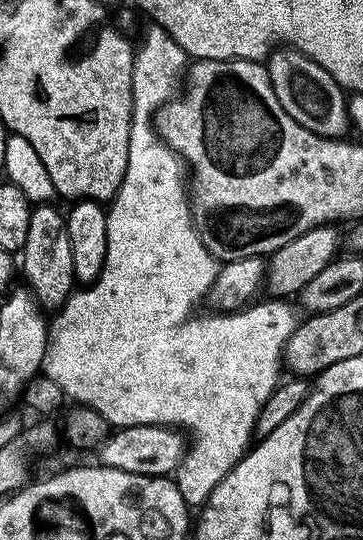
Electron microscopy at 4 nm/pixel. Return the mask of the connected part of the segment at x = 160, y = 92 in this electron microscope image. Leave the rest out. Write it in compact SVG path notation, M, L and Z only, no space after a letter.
M153 23L147 24L146 34L142 42L137 42L132 67L132 127L128 135L128 167L124 171L124 179L116 191L113 201L109 202L106 209L108 219L108 255L104 259L104 267L98 278L89 282L85 287L75 288L70 298L65 301L61 309L57 310L48 321L48 339L46 350L42 360L42 373L56 387L60 387L63 398L79 405L86 405L94 409L112 427L124 425L168 425L179 427L188 434L186 453L182 456L182 462L174 472L174 482L184 503L188 507L201 507L210 500L212 491L223 481L236 466L242 462L242 458L250 452L252 442L255 440L254 427L264 403L268 401L275 387L280 383L280 371L282 372L282 360L285 354L286 343L294 334L298 324L298 318L293 307L284 299L265 299L248 305L245 309L236 313L219 313L210 311L208 315L193 315L194 308L209 294L212 283L218 274L219 262L206 250L200 239L198 230L194 227L194 215L190 212L190 195L188 192L188 169L181 157L169 149L159 137L152 124L154 114L159 107L165 105L171 97L179 92L184 81L184 74L188 68L188 58L180 43L168 35Z

